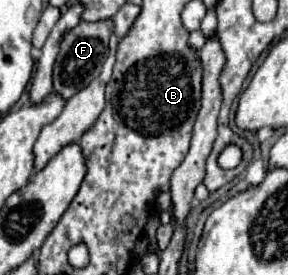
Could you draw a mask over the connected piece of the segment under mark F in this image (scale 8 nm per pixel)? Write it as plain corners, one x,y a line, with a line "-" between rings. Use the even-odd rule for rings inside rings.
81,20
73,30
69,30
61,42
61,52
53,68
53,90
63,98
71,98
77,90
85,88
93,78
99,76
101,66
109,54
109,36
113,34
113,20
85,22

